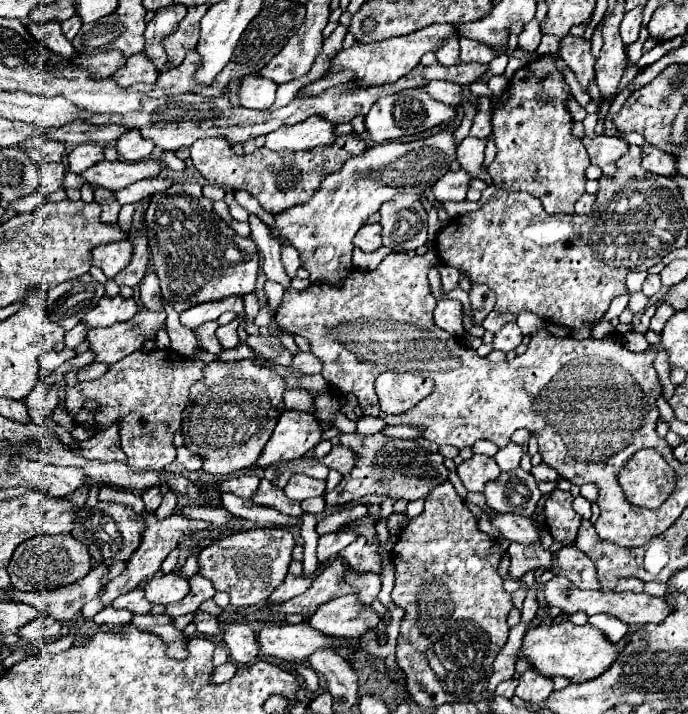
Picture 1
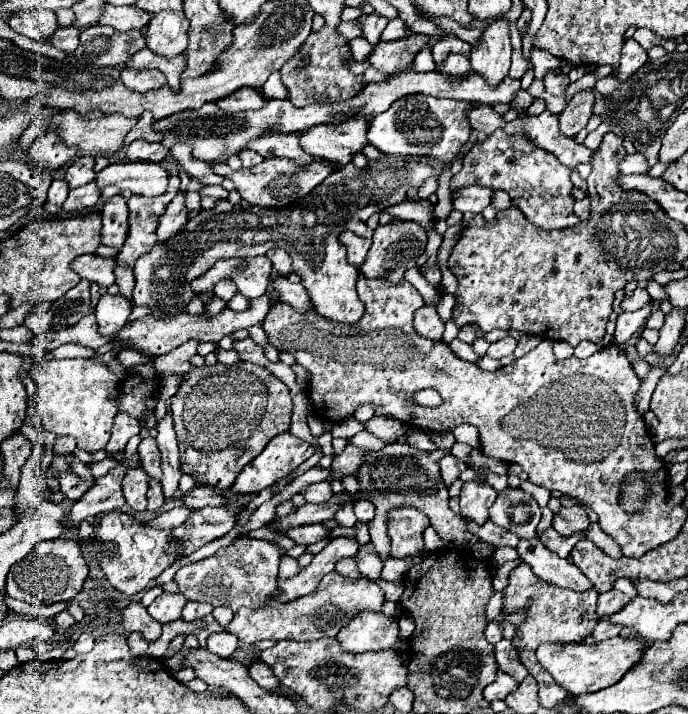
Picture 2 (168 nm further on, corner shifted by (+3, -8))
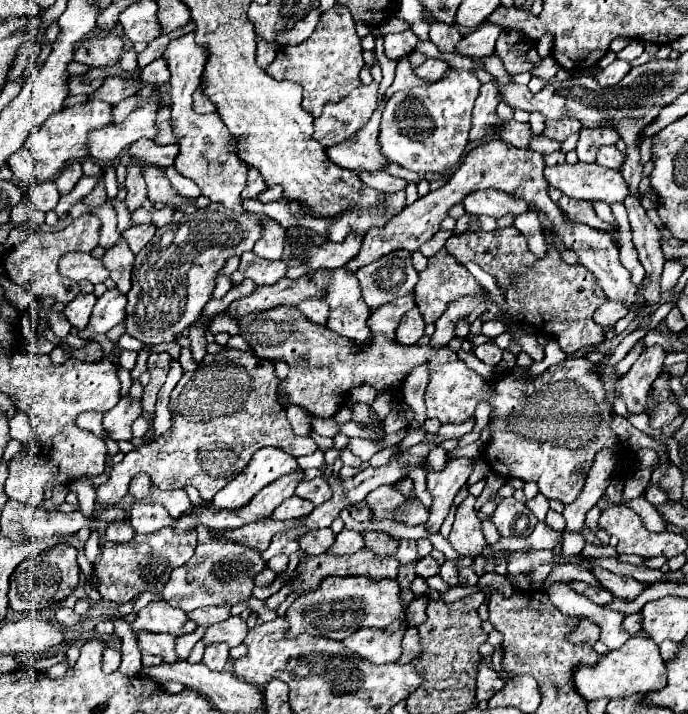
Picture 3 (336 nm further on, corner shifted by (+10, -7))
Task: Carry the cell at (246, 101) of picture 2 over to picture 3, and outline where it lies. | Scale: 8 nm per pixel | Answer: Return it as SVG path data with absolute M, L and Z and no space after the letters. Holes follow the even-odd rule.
M196 90L194 92L194 110L198 114L210 114L214 112L214 102L208 96L204 96L200 90Z

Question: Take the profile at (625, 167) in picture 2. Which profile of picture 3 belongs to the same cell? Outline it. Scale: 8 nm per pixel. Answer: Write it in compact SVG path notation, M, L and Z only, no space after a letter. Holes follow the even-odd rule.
M602 146L602 150L598 150L598 160L596 162L600 166L612 168L612 170L620 170L620 166L624 162L624 156L616 146Z

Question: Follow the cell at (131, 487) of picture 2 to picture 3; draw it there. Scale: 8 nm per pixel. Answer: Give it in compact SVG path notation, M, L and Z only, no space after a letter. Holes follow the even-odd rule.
M134 502L128 514L138 534L150 534L162 526L172 526L172 518L166 508L152 502Z

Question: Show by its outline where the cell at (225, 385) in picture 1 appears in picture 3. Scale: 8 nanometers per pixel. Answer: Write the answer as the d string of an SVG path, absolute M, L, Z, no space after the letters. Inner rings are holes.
M230 348L222 354L208 354L194 372L182 374L170 394L172 428L156 442L124 454L124 460L114 464L108 482L98 486L96 502L100 508L114 506L126 496L138 472L146 472L160 490L192 484L204 500L212 500L218 490L246 468L252 454L262 446L278 446L294 456L313 454L318 448L316 442L309 436L297 436L288 424L286 410L276 400L278 386L280 380L270 360Z

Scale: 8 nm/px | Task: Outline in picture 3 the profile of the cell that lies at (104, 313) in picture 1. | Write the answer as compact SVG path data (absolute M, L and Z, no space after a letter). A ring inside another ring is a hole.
M116 288L114 290L106 290L98 298L98 302L94 306L88 326L84 330L80 330L78 336L88 340L88 338L94 338L98 334L106 334L118 322L124 322L124 318L126 318L126 304L128 304L126 296L120 294Z

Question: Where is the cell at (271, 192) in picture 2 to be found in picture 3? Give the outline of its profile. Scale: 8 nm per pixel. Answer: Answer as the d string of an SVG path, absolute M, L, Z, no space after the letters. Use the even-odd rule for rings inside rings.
M268 186L264 192L260 192L260 194L256 196L256 200L262 202L262 204L284 200L284 190L282 190L282 186Z

